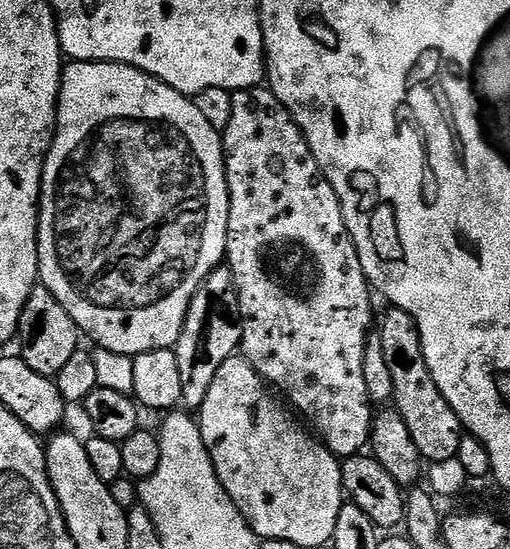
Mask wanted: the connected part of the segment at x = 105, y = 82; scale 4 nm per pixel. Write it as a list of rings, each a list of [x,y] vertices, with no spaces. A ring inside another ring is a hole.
[[[71,61],[64,66],[62,75],[58,83],[58,98],[53,107],[53,134],[49,139],[49,146],[45,151],[45,160],[42,162],[42,170],[46,173],[44,179],[39,184],[39,226],[37,228],[37,279],[42,286],[47,288],[47,292],[63,307],[63,312],[73,322],[76,328],[84,336],[92,339],[95,345],[113,353],[134,357],[141,353],[150,351],[165,351],[174,348],[179,342],[179,337],[183,333],[183,325],[187,321],[187,312],[191,305],[191,300],[196,298],[200,290],[199,282],[225,259],[225,244],[227,241],[227,166],[223,163],[223,137],[222,134],[203,116],[201,108],[195,104],[188,96],[174,91],[169,85],[165,85],[160,79],[154,79],[151,75],[146,75],[143,71],[138,71],[136,67],[130,67],[124,63],[80,63]]]

